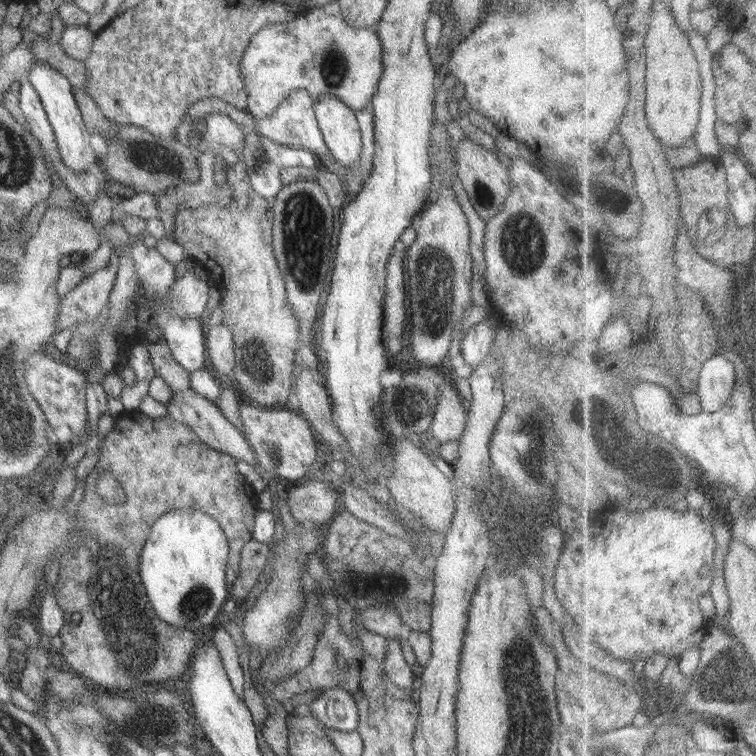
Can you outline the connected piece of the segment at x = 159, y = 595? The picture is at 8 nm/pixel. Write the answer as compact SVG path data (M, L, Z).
M182 508L172 510L158 518L144 543L140 555L139 574L156 616L174 628L192 631L199 636L204 632L209 632L222 604L225 601L231 601L230 587L225 579L228 555L227 536L214 517L197 510Z

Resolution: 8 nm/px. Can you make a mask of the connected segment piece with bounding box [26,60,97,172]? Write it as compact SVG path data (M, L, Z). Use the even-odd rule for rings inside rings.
M37 60L30 69L26 81L30 82L39 94L43 109L47 113L49 123L56 137L61 161L74 172L88 172L88 166L97 157L92 147L90 147L91 132L81 115L75 96L72 94L73 84L63 74L48 66L47 62L41 62L41 60Z

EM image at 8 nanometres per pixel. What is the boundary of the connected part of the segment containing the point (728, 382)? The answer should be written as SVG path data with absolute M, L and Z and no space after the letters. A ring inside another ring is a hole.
M724 351L705 362L697 393L704 410L714 413L722 410L733 399L737 382L736 364Z

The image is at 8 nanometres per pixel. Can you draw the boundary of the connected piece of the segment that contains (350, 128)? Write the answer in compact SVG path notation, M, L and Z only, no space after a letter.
M323 94L313 107L327 149L329 154L333 156L333 160L342 166L356 166L361 159L364 145L363 126L357 118L356 111L348 108L333 94Z

